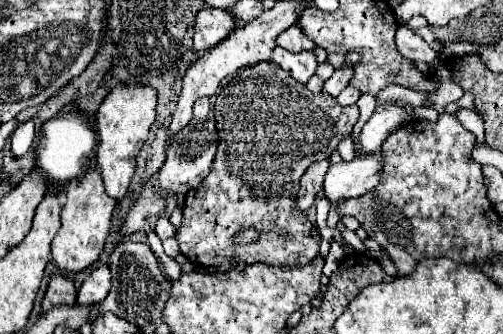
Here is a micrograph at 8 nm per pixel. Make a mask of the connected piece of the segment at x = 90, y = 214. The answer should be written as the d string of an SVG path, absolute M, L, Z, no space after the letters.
M87 170L75 178L75 182L67 184L67 202L61 210L61 228L51 244L51 254L55 264L67 272L81 272L97 262L103 246L107 242L111 230L111 216L113 216L115 200L105 194L103 180L97 170Z

